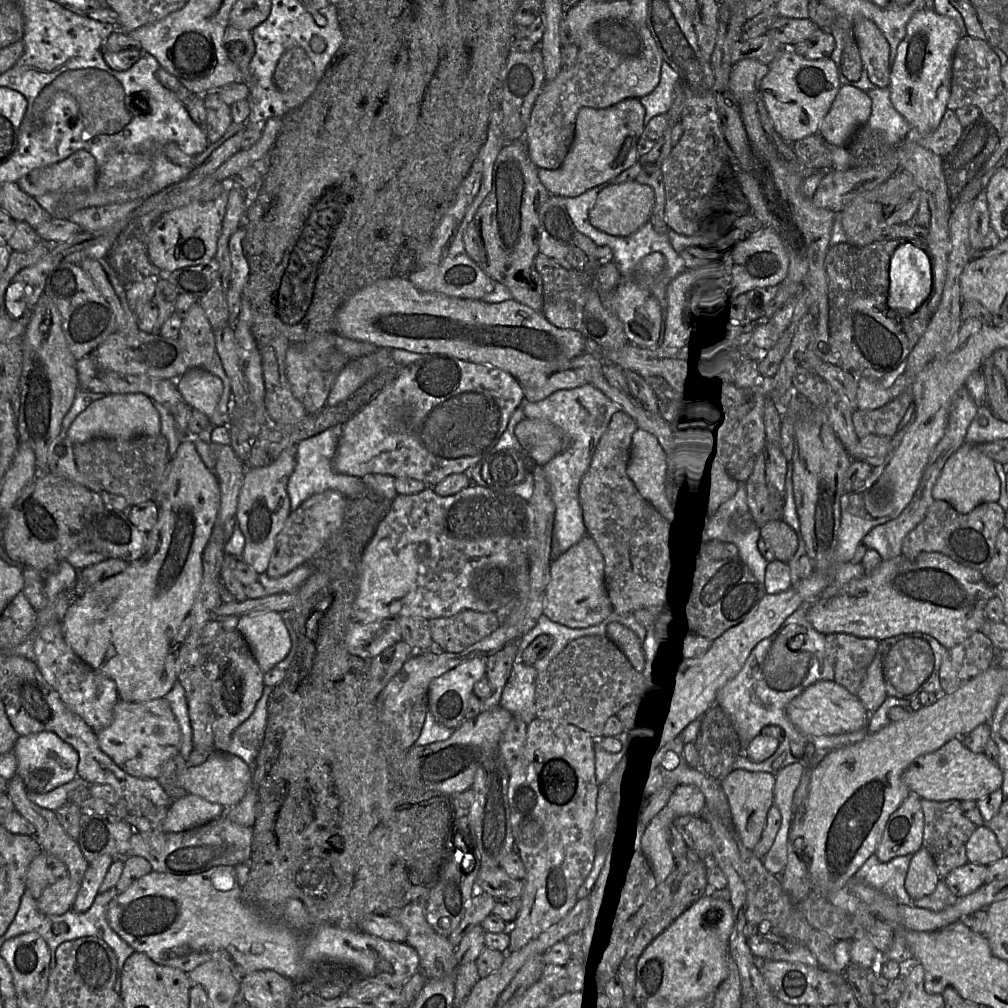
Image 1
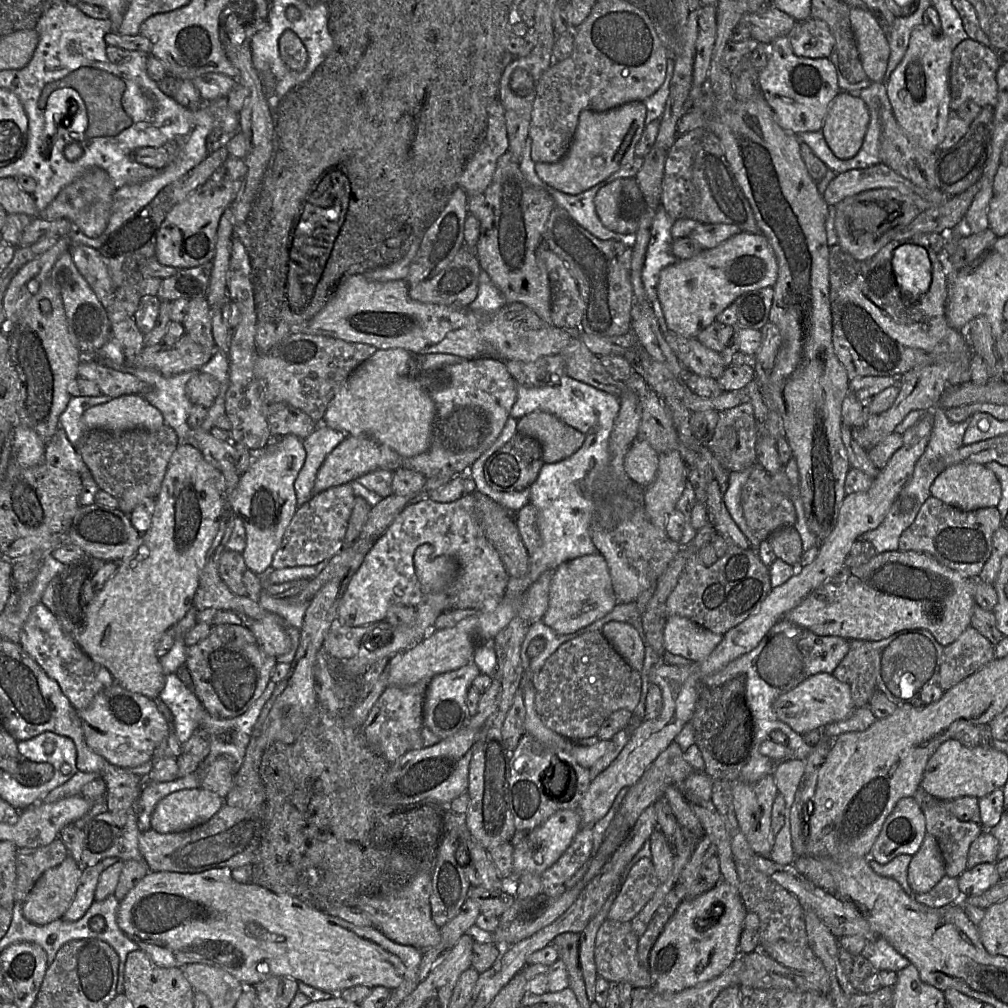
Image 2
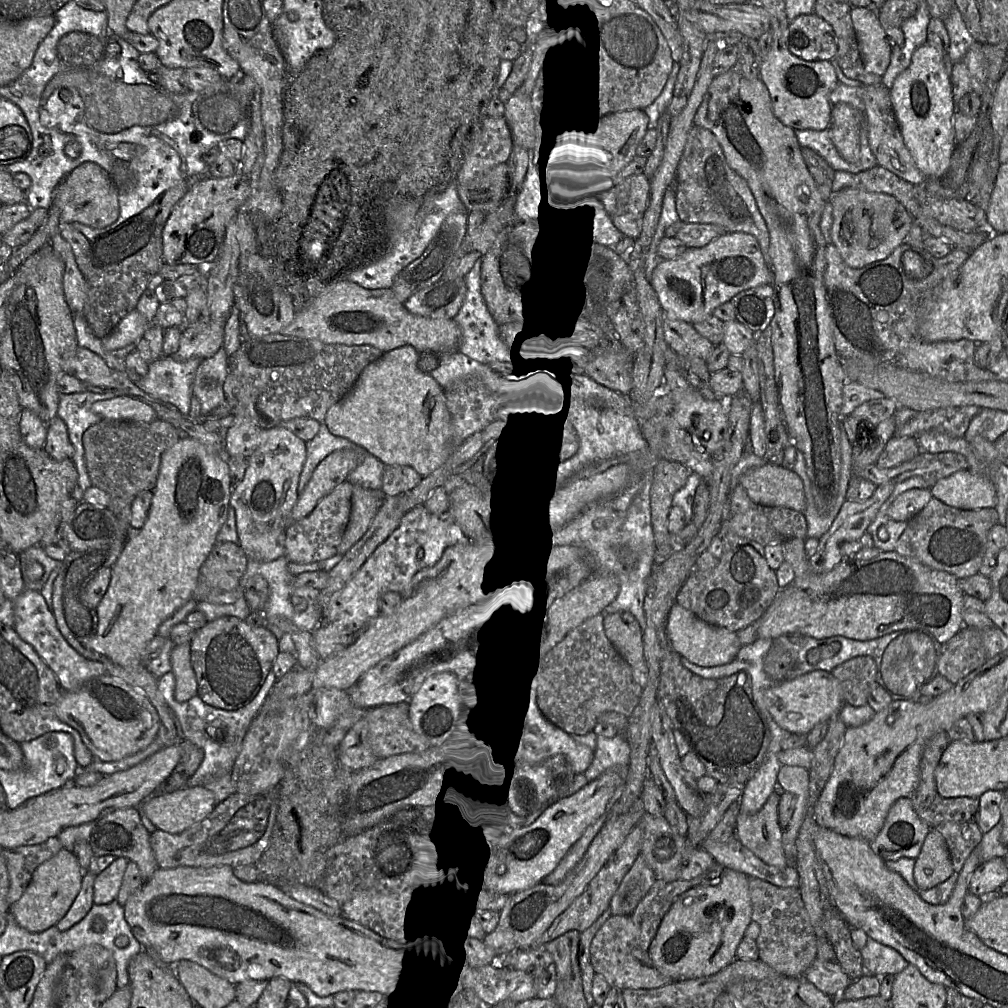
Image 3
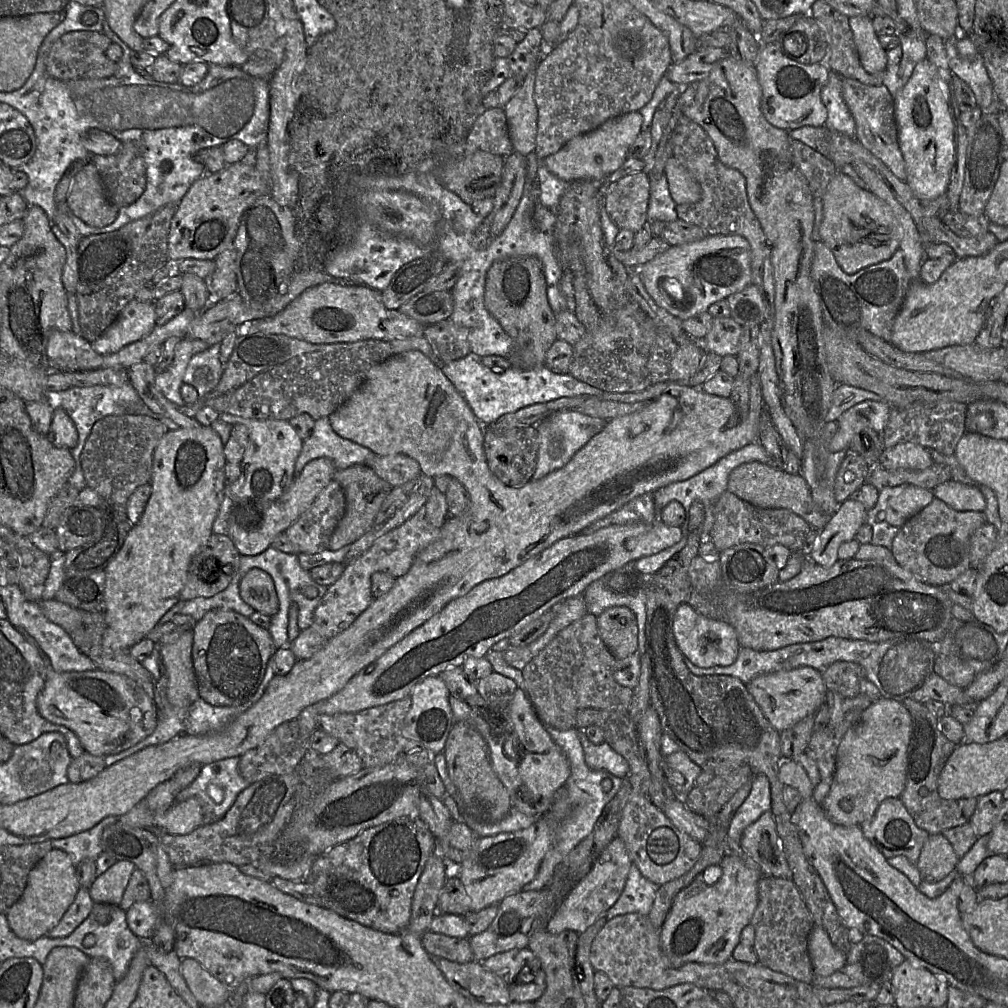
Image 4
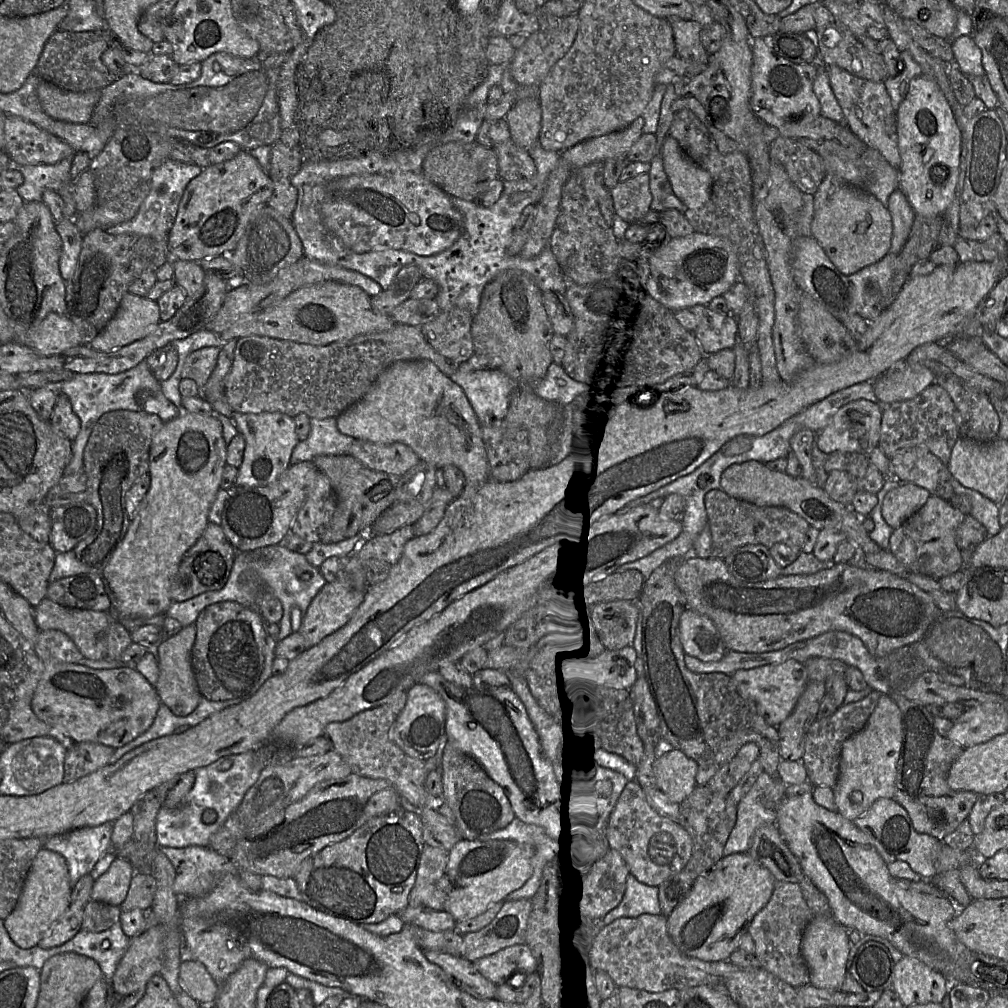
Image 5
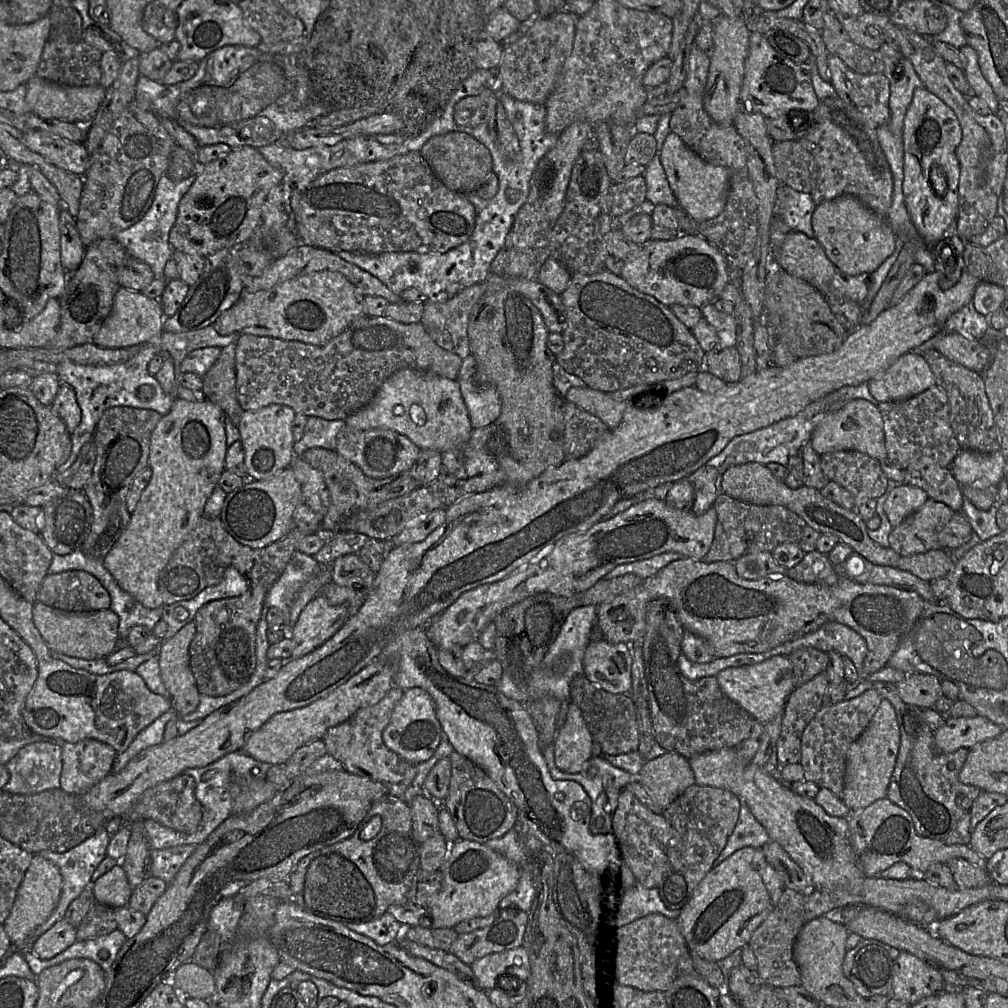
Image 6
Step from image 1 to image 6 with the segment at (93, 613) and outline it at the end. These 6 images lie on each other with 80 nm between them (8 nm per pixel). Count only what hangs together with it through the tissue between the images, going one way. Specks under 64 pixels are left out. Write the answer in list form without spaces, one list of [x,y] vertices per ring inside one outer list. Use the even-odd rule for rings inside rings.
[[[206,398],[197,402],[175,399],[170,412],[165,416],[161,416],[161,419],[152,432],[148,459],[148,467],[152,472],[151,479],[146,488],[143,490],[135,510],[130,514],[130,521],[126,529],[120,535],[116,543],[103,560],[104,567],[114,577],[120,588],[129,593],[135,600],[137,600],[146,608],[155,609],[163,608],[163,606],[165,606],[158,587],[159,576],[165,569],[174,551],[189,537],[196,527],[199,519],[204,516],[205,504],[211,496],[214,488],[218,485],[219,478],[224,471],[225,456],[228,449],[225,435],[225,417],[226,415],[223,410],[218,405],[212,403]]]

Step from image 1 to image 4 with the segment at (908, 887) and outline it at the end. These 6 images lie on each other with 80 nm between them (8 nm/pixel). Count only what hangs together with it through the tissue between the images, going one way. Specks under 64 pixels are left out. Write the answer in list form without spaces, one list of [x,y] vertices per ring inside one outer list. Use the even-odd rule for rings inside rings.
[[[931,834],[922,847],[916,867],[922,880],[936,882],[953,871],[958,860],[951,843],[943,834]]]

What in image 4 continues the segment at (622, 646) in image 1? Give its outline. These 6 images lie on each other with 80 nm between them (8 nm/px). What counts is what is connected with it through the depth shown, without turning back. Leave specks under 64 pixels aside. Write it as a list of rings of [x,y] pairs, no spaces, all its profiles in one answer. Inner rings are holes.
[[[625,606],[605,609],[597,616],[601,639],[616,659],[624,659],[638,650],[638,627],[634,612]]]

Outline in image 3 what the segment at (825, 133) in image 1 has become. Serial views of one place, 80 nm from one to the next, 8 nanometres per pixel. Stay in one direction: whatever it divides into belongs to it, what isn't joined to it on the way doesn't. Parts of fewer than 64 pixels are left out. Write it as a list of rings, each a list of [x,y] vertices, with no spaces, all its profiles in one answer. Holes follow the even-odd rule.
[[[837,103],[831,107],[831,140],[840,156],[849,163],[857,162],[860,157],[863,115],[846,103]]]

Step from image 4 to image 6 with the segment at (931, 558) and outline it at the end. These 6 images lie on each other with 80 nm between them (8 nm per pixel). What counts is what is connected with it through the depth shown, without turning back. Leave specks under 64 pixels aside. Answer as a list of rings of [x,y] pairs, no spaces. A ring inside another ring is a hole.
[[[929,498],[921,508],[893,528],[889,535],[890,547],[900,556],[944,549],[938,534],[954,514],[955,511],[945,503]]]

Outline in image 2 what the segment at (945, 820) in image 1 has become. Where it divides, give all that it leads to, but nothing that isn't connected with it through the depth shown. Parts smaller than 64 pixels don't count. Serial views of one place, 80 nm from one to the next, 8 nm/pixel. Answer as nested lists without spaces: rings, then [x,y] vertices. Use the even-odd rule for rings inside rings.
[[[945,804],[922,808],[926,832],[937,840],[948,877],[959,877],[967,869],[968,850],[983,828],[974,822],[965,822],[953,816]]]

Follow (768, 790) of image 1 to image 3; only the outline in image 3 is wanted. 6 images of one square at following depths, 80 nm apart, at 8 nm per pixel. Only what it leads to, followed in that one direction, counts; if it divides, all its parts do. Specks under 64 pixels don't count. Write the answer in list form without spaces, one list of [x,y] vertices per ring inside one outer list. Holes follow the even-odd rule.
[[[776,788],[758,813],[738,814],[735,835],[765,863],[784,868],[790,863],[782,845],[783,829],[778,821],[778,804],[779,788]]]

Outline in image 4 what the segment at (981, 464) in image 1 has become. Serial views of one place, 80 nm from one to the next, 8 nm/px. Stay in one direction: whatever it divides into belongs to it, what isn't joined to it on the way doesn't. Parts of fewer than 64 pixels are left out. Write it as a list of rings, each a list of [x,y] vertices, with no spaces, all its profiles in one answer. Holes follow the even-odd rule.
[[[952,479],[937,485],[933,495],[957,511],[984,511],[986,500],[979,486]]]

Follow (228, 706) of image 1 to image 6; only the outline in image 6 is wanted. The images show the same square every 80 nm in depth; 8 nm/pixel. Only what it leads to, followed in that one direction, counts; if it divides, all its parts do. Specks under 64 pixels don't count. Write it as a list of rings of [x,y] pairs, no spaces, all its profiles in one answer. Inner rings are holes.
[[[220,517],[209,518],[214,542],[223,556],[227,567],[236,568],[249,583],[248,590],[241,596],[214,600],[203,605],[196,613],[194,622],[196,634],[190,644],[190,667],[198,689],[207,696],[225,696],[243,686],[254,672],[256,666],[256,631],[261,617],[265,598],[271,586],[278,580],[295,551],[300,540],[312,533],[302,532],[295,527],[280,540],[260,549],[251,549],[236,541],[223,527]]]

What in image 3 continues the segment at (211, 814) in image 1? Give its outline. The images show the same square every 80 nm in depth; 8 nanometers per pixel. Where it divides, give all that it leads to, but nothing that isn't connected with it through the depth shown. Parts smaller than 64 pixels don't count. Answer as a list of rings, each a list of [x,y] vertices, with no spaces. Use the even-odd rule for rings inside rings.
[[[202,786],[184,787],[168,794],[156,794],[141,804],[141,810],[158,829],[179,834],[206,819],[217,806],[215,795]]]

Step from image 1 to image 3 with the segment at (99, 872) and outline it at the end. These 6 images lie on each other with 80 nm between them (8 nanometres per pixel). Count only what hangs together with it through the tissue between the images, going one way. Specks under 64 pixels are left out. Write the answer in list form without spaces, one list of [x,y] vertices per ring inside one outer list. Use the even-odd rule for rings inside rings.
[[[90,869],[84,872],[79,893],[65,916],[56,924],[60,931],[66,931],[80,922],[94,905],[95,878],[96,874]]]

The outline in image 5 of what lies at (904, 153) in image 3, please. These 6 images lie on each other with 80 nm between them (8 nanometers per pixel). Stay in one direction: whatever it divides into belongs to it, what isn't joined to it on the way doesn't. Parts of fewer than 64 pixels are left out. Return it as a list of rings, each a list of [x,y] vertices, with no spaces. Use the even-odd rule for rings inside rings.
[[[836,65],[827,67],[827,70],[831,87],[843,110],[849,129],[863,143],[877,150],[893,168],[899,171],[902,160],[898,146],[896,112],[884,82],[857,77]]]

